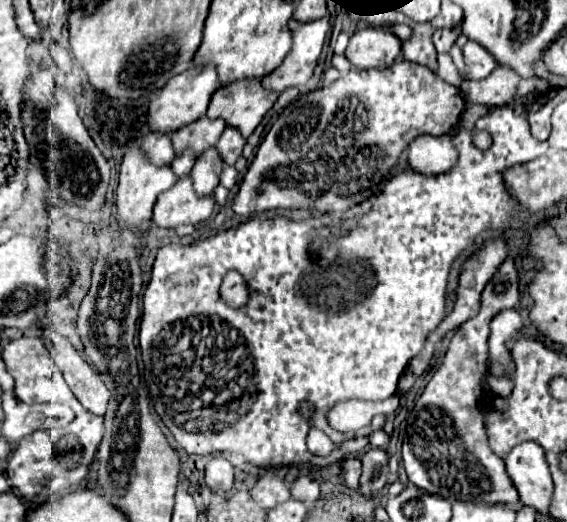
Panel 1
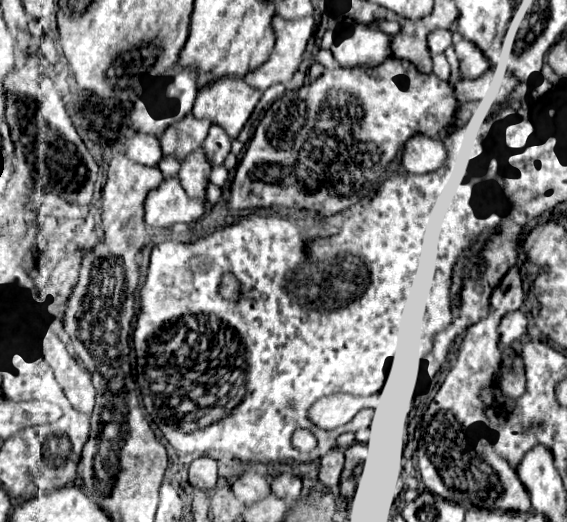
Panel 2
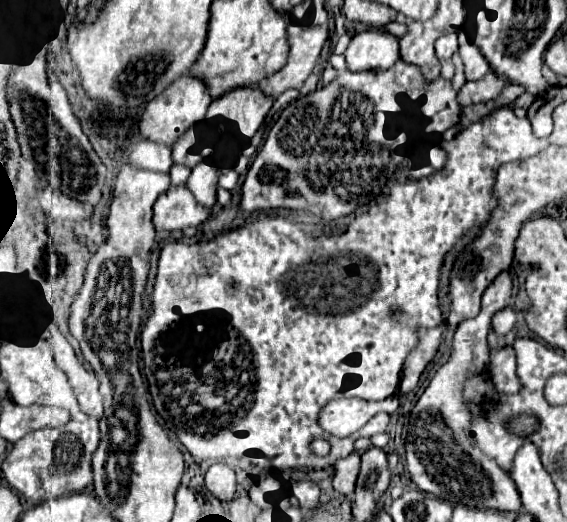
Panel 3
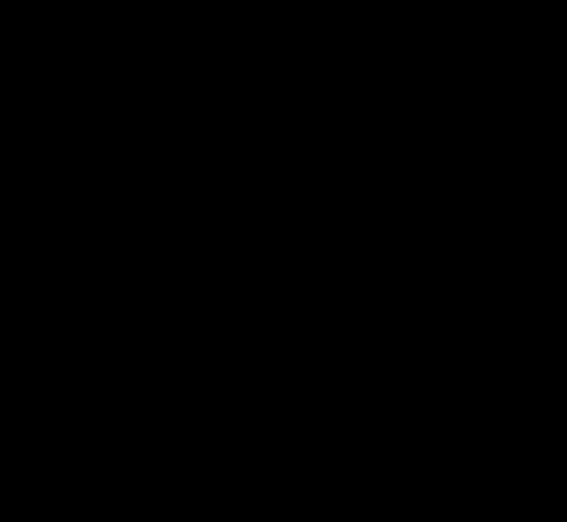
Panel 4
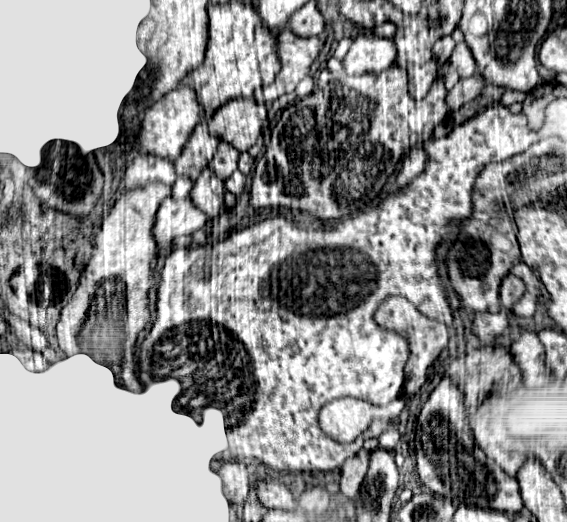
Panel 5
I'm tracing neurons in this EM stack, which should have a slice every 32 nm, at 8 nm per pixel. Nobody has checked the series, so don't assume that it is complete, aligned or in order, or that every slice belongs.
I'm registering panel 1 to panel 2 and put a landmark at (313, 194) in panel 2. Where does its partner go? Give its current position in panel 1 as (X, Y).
(320, 196)

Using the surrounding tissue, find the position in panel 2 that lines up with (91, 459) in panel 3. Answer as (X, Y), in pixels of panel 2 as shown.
(79, 455)

